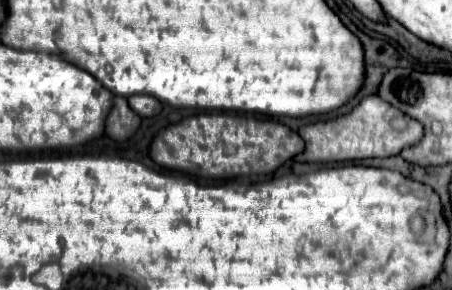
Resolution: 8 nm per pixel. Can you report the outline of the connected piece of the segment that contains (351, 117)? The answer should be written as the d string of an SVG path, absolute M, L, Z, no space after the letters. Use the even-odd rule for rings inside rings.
M367 96L361 100L361 104L351 110L347 116L339 116L329 122L315 122L301 126L299 136L305 140L307 148L303 154L295 156L297 162L351 162L351 160L365 160L365 158L389 158L397 156L403 148L417 144L425 130L423 126L405 116L401 110L393 108L379 96Z

